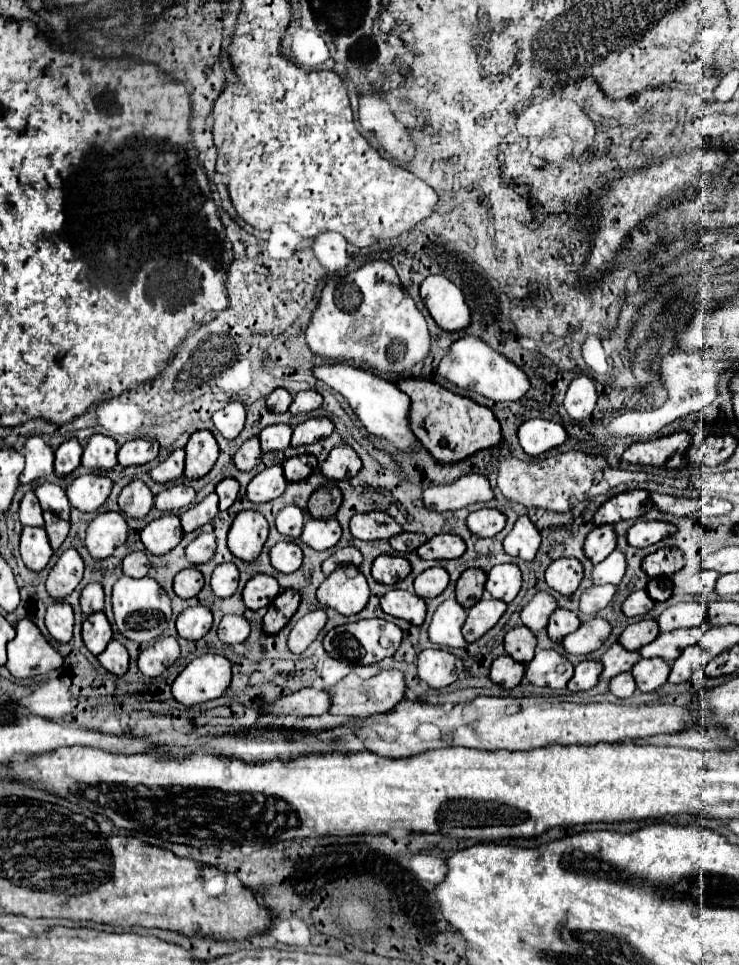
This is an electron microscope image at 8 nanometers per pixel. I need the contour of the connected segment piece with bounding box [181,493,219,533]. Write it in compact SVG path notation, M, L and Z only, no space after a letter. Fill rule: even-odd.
M211 493L207 495L201 503L193 505L191 509L187 509L183 515L181 515L181 525L183 525L183 531L185 533L191 533L199 527L203 527L207 521L211 521L215 515L217 515L217 495Z

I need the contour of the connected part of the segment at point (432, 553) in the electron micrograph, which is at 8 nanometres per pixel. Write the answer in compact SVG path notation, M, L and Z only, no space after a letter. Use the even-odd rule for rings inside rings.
M435 535L417 549L421 559L457 559L465 553L465 543L457 535Z

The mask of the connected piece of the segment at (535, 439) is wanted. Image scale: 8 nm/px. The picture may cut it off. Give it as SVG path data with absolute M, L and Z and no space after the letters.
M529 419L519 427L519 441L529 457L539 457L541 453L565 443L567 433L559 423L545 419Z

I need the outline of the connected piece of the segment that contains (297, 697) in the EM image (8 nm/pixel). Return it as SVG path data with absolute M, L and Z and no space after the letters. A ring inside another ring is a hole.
M313 687L301 689L293 695L287 695L275 703L265 703L259 713L275 713L275 715L323 715L331 707L331 697L327 691L319 691Z

